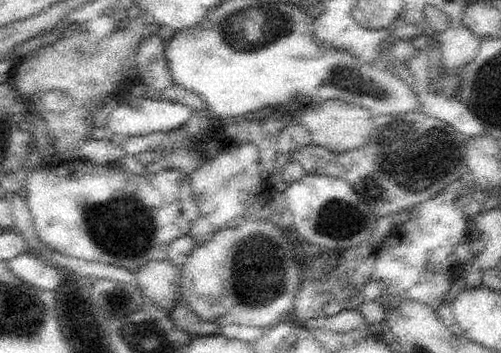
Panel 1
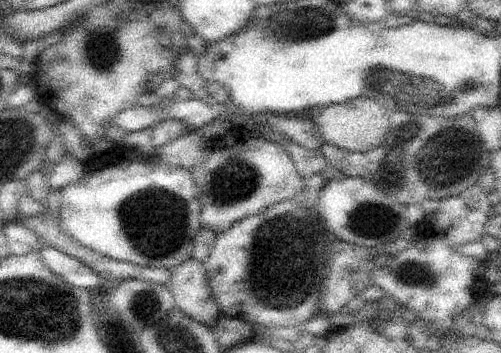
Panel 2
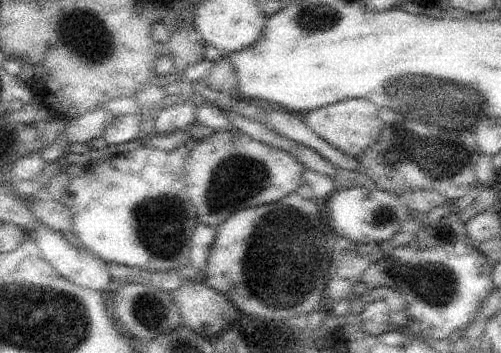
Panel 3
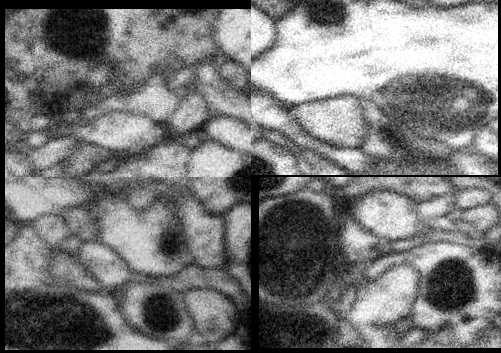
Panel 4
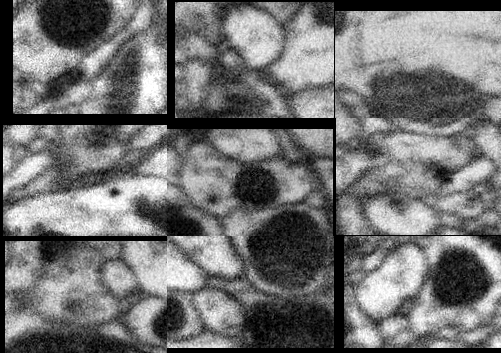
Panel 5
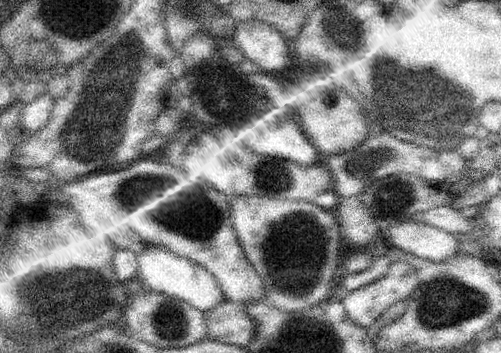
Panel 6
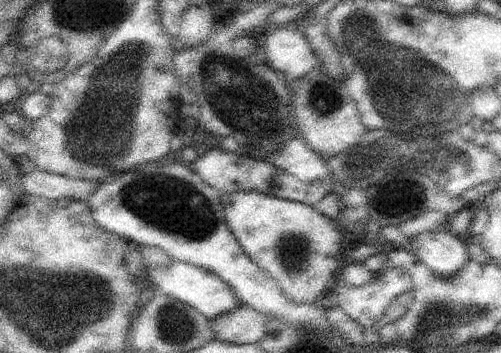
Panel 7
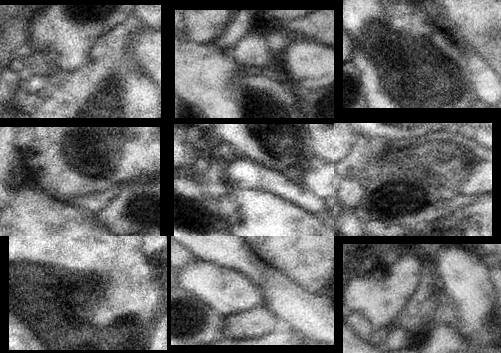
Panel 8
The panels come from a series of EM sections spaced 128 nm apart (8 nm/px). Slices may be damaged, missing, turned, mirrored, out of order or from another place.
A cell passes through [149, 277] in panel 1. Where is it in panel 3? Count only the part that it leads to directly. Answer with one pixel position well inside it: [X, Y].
[204, 310]

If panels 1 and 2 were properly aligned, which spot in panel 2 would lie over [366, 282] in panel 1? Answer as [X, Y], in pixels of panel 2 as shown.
[390, 281]

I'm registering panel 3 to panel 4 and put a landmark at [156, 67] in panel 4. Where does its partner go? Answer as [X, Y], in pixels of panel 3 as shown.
[152, 59]

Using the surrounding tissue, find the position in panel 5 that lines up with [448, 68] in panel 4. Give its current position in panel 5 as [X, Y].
[443, 65]

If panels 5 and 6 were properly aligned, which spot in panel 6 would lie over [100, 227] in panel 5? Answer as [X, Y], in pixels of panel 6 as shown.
[94, 215]

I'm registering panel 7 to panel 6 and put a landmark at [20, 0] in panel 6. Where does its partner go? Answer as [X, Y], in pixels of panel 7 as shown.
[22, 2]

